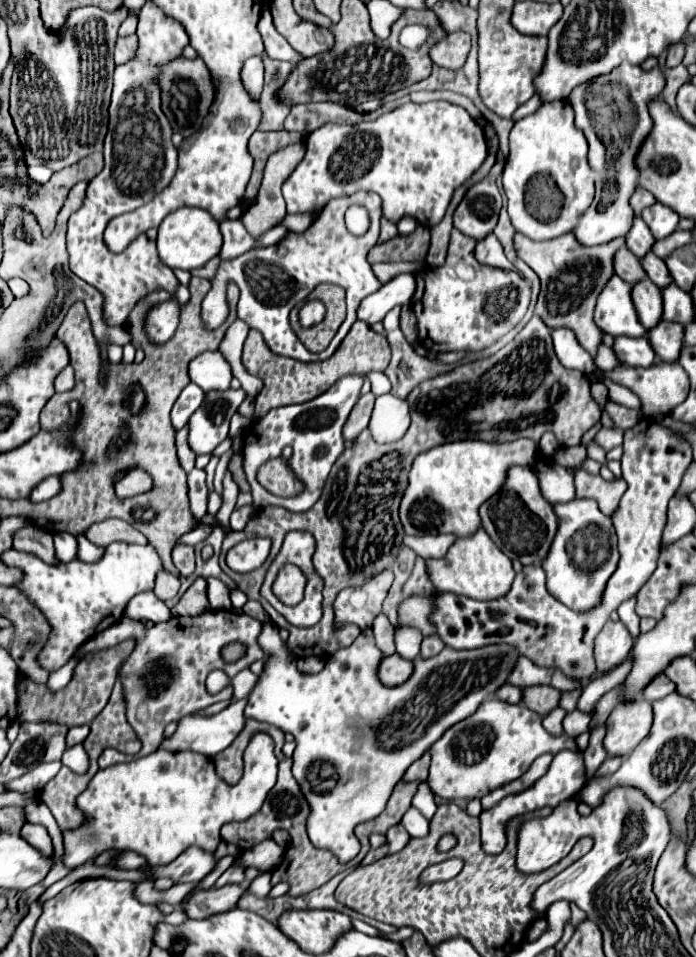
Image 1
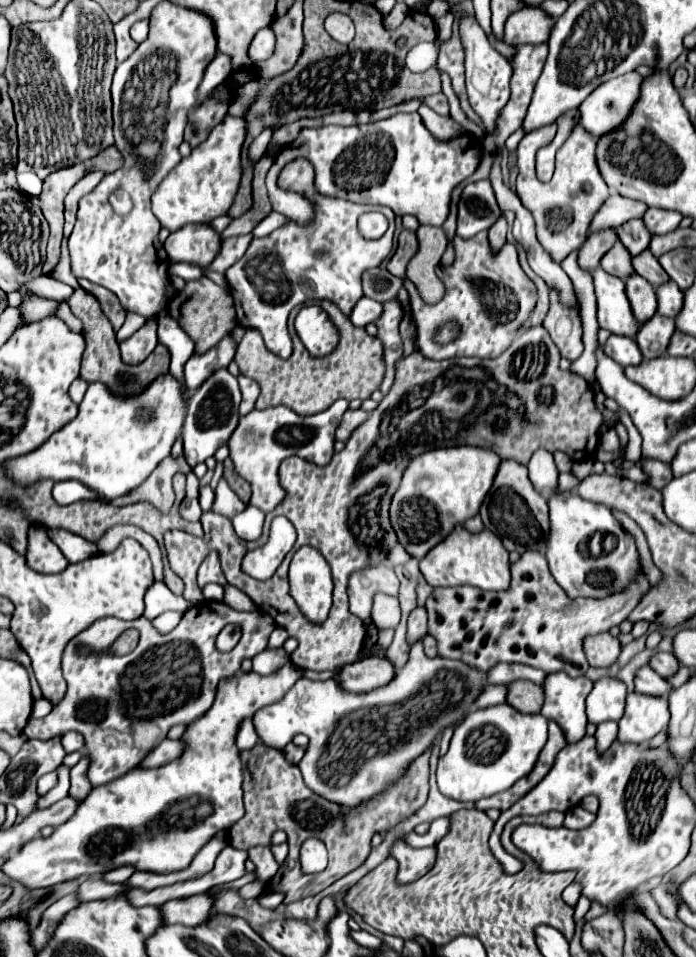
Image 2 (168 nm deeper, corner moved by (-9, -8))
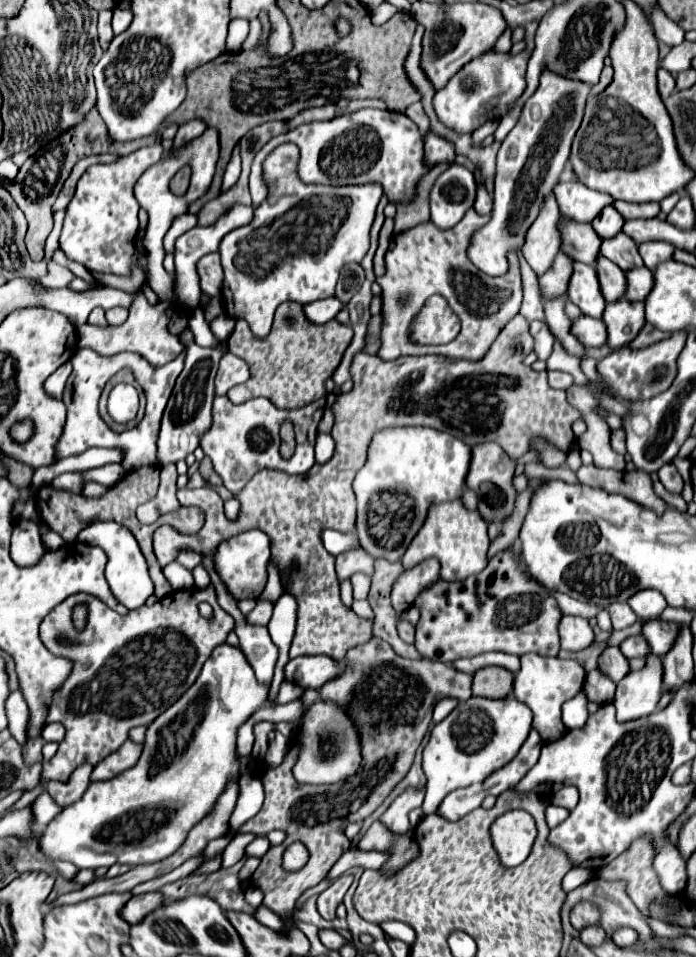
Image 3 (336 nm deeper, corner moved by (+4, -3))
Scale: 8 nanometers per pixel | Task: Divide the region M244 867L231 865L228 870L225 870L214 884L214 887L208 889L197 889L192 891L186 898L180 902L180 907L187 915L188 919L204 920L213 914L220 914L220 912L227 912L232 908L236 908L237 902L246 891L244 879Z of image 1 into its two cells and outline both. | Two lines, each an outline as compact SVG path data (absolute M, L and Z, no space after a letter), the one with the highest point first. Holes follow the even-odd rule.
M231 865L228 870L225 870L225 872L217 878L214 887L221 888L228 884L244 884L244 879L246 878L244 869L245 868L241 866Z
M228 884L221 888L197 889L180 902L188 919L204 920L213 914L236 908L237 902L246 891L245 884Z

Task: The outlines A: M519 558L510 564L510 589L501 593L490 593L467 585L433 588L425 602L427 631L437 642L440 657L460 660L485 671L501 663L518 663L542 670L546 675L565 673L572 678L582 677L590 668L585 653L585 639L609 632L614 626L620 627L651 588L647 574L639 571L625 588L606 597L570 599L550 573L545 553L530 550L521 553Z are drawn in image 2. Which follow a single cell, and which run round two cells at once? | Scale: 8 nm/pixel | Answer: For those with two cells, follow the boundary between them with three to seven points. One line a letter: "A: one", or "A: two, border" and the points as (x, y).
A: one

